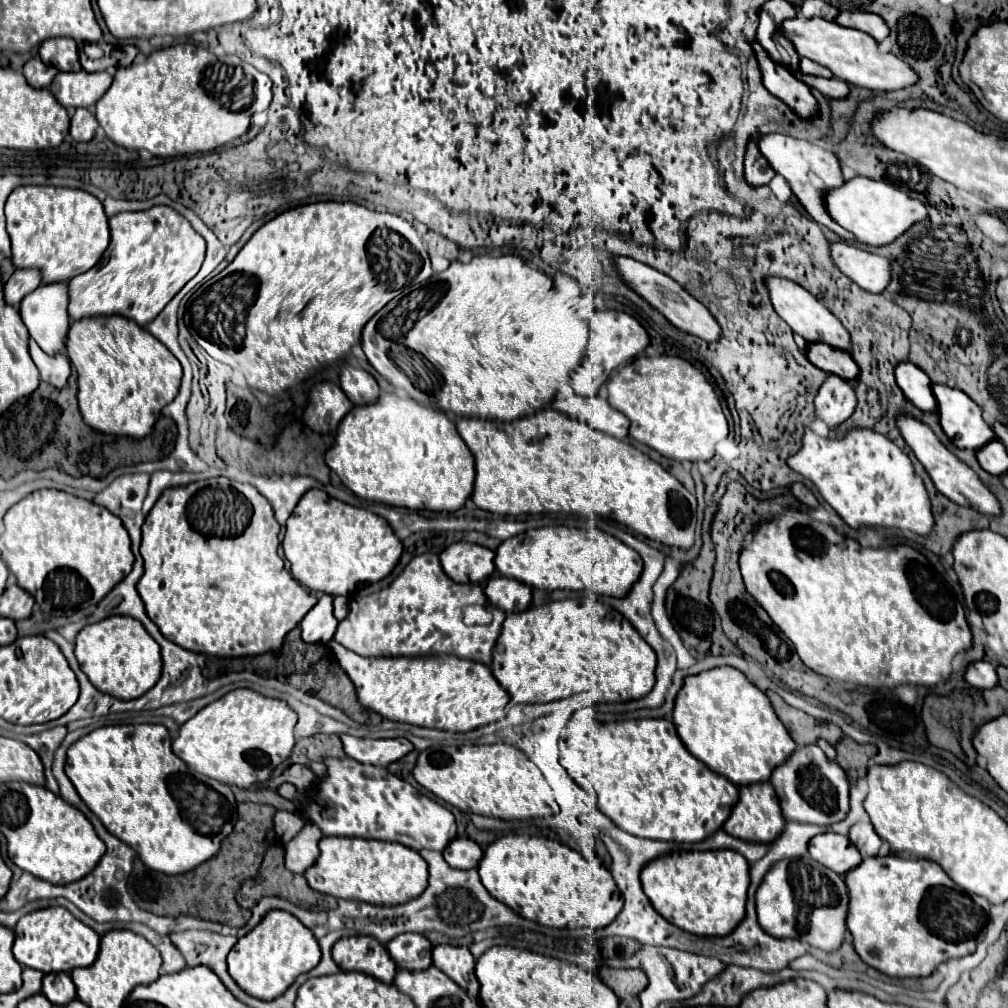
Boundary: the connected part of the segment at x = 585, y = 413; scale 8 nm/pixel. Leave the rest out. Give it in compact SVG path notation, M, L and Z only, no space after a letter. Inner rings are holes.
M599 393L598 395L590 395L590 397L574 395L574 397L568 397L568 399L556 399L552 403L552 407L556 411L568 415L570 419L584 421L592 429L602 431L606 435L612 435L616 439L628 437L626 415L622 415L620 411L610 407L610 403L606 399L602 399Z

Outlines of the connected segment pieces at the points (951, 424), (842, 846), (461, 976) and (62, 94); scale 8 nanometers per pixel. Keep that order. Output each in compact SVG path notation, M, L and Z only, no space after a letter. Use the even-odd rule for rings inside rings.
M932 385L940 427L960 449L980 449L994 439L994 431L982 419L980 407L960 389Z
M822 833L810 841L810 855L814 861L836 873L848 873L862 863L862 855L848 837L838 833Z
M438 945L432 951L434 965L444 971L460 989L464 989L472 999L480 1001L480 983L474 975L474 957L468 947L452 947L452 945Z
M58 73L50 85L50 93L66 109L92 107L112 85L112 73Z

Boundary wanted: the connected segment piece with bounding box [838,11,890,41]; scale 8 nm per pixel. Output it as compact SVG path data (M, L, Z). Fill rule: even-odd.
M840 11L838 15L838 23L844 27L852 27L858 31L864 31L868 35L872 35L878 41L884 41L888 37L888 25L884 23L882 17L874 15L874 13L860 13L860 11Z

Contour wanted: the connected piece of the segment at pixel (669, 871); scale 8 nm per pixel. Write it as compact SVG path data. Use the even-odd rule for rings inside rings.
M728 849L672 853L646 865L640 873L640 881L652 907L672 925L700 937L726 937L746 915L748 869L748 861Z

